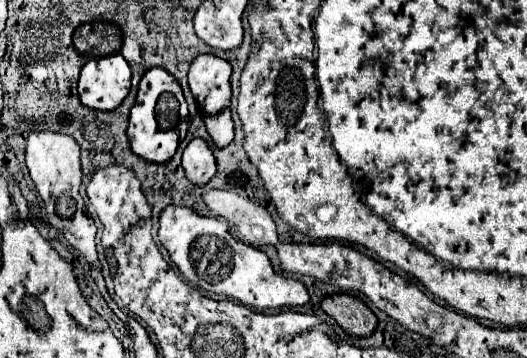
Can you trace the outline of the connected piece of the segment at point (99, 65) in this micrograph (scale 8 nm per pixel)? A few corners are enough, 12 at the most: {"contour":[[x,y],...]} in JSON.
{"contour":[[117,52],[81,70],[79,98],[93,110],[117,108],[131,68]]}

